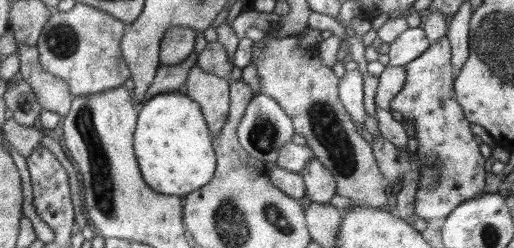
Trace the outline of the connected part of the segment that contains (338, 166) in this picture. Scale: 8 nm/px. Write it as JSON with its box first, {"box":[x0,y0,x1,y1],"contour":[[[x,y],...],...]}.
{"box":[253,35,389,211],"contour":[[[297,35],[284,38],[266,38],[253,42],[253,61],[260,83],[260,92],[271,96],[278,102],[288,116],[293,120],[295,133],[306,139],[306,145],[320,160],[320,163],[334,176],[336,192],[349,198],[356,205],[364,205],[366,209],[382,209],[388,211],[388,197],[385,189],[389,186],[384,176],[378,170],[374,152],[366,140],[358,133],[352,117],[339,99],[339,78],[333,70],[322,64],[317,54],[317,47],[301,47]]]}

